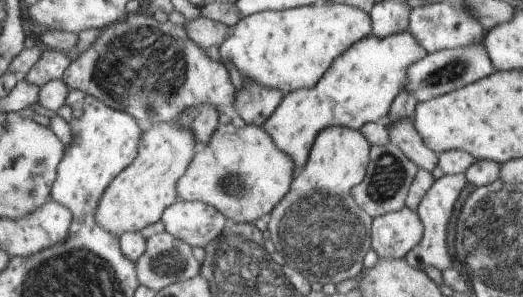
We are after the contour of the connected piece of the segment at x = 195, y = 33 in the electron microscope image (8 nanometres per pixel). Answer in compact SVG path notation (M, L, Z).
M202 16L193 21L187 20L181 27L184 27L189 39L205 50L219 47L231 32L231 27Z

